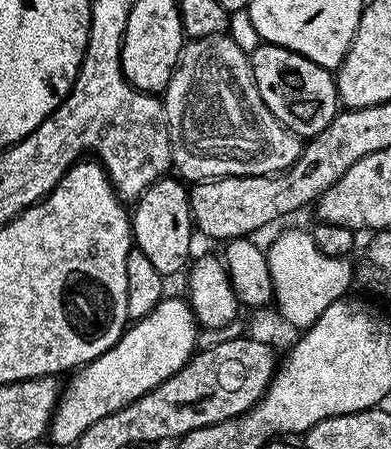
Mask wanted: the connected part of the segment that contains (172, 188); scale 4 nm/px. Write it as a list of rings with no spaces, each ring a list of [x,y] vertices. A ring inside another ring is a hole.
[[[164,177],[149,185],[144,195],[139,196],[134,204],[131,216],[131,237],[134,246],[164,277],[171,277],[179,270],[188,266],[191,255],[191,235],[193,224],[191,221],[191,197],[188,188],[178,178]]]

